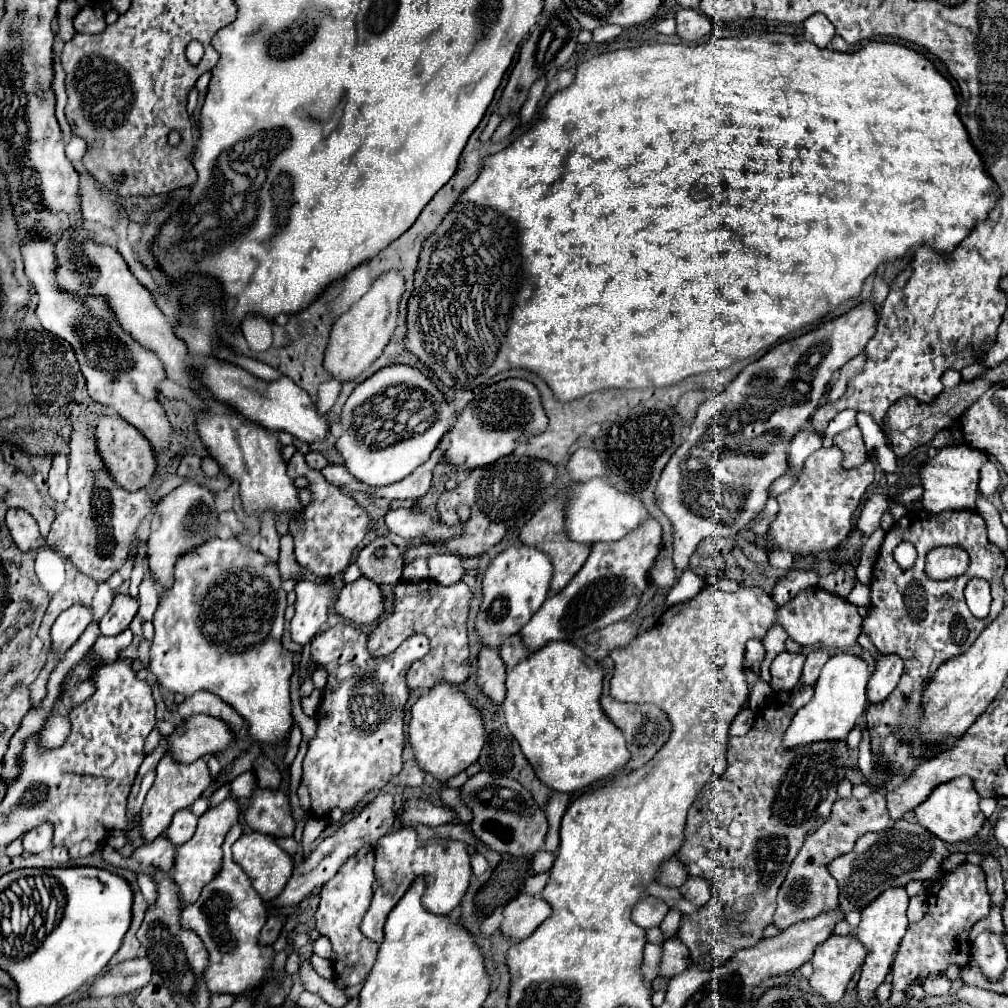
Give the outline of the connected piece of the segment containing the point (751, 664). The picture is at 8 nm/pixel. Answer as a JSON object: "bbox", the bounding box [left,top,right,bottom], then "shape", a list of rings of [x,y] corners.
{"bbox":[744,641,764,669],"shape":[[[748,641],[744,651],[744,667],[754,669],[762,663],[762,659],[764,659],[764,645],[760,641]]]}

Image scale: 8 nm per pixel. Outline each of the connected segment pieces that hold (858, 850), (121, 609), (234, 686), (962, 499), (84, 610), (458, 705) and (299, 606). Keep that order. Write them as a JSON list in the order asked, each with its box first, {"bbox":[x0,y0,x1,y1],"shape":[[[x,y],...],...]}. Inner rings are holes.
[{"bbox":[830,819,948,913],"shape":[[[898,819],[892,823],[892,829],[886,829],[884,833],[866,833],[856,841],[852,853],[846,853],[830,865],[832,875],[840,885],[840,905],[844,905],[844,911],[848,913],[868,905],[888,887],[900,887],[912,879],[934,879],[940,873],[940,863],[948,855],[946,843],[914,821],[908,823],[906,819]]]},{"bbox":[100,595,138,635],"shape":[[[114,595],[108,613],[100,619],[102,635],[116,635],[124,631],[138,611],[138,601],[128,595]]]},{"bbox":[150,537,294,743],"shape":[[[236,537],[230,539],[208,539],[206,543],[198,545],[196,549],[184,553],[176,567],[174,567],[174,583],[172,587],[164,589],[160,595],[158,609],[154,613],[154,639],[150,647],[150,671],[158,679],[158,683],[172,691],[172,693],[182,693],[182,695],[194,695],[200,689],[208,689],[216,693],[220,699],[224,699],[228,705],[232,705],[248,723],[250,723],[250,735],[262,743],[276,743],[280,741],[292,727],[292,715],[290,715],[290,675],[294,671],[292,663],[292,651],[282,645],[282,635],[284,635],[284,609],[286,609],[286,593],[280,589],[280,573],[276,563],[268,561],[262,553],[244,547]]]},{"bbox":[922,445,988,513],"shape":[[[968,445],[958,447],[944,447],[940,453],[926,461],[922,467],[922,505],[930,513],[940,511],[966,511],[976,507],[978,499],[978,483],[980,483],[980,469],[988,463],[988,455],[980,449],[972,449]]]},{"bbox":[52,605,92,655],"shape":[[[72,605],[66,611],[62,611],[52,625],[52,649],[64,655],[66,649],[78,641],[78,637],[90,623],[92,623],[92,607]]]},{"bbox":[408,681,486,783],"shape":[[[438,681],[428,693],[424,693],[412,705],[412,719],[408,725],[410,745],[420,767],[444,783],[474,763],[486,741],[484,719],[480,715],[480,709],[456,683]]]},{"bbox":[290,579,334,645],"shape":[[[330,579],[318,581],[300,581],[294,587],[296,603],[294,617],[290,621],[290,635],[294,643],[306,645],[320,631],[320,625],[328,617],[328,607],[332,603],[334,583]]]}]

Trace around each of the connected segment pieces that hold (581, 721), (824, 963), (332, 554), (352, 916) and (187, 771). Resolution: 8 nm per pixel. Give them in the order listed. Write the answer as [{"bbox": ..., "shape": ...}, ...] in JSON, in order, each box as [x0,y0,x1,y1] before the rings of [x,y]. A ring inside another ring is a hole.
[{"bbox":[502,641,630,793],"shape":[[[570,641],[548,643],[530,653],[526,659],[518,661],[512,669],[508,669],[506,675],[506,699],[502,703],[506,725],[544,785],[556,787],[556,791],[576,793],[604,777],[610,777],[628,763],[630,753],[626,743],[620,743],[620,731],[608,721],[598,703],[602,695],[604,673],[600,665],[592,661],[578,645]]]},{"bbox":[810,937,866,1005],"shape":[[[828,937],[828,941],[824,941],[824,945],[820,945],[812,957],[814,973],[810,977],[810,987],[830,1005],[838,1003],[848,981],[862,967],[864,957],[866,949],[856,937]]]},{"bbox":[288,451,370,575],"shape":[[[296,451],[288,463],[288,475],[304,475],[310,481],[312,501],[304,507],[304,525],[292,523],[290,535],[294,537],[294,555],[300,565],[310,569],[314,575],[338,575],[350,565],[350,557],[358,543],[368,531],[370,517],[368,513],[348,495],[342,493],[336,485],[328,483],[320,471],[308,469],[306,459]]]},{"bbox":[316,845,378,985],"shape":[[[364,845],[356,855],[348,857],[348,861],[338,869],[338,873],[322,885],[320,905],[316,911],[316,929],[320,935],[326,935],[332,941],[332,963],[334,963],[334,979],[340,985],[356,985],[366,979],[370,973],[378,945],[366,939],[360,931],[362,917],[366,915],[372,899],[372,883],[374,883],[374,851]]]},{"bbox":[142,753,214,841],"shape":[[[164,753],[164,757],[160,759],[158,763],[158,769],[156,769],[156,781],[152,785],[152,789],[148,791],[148,797],[142,805],[142,837],[146,841],[152,841],[152,837],[158,837],[160,833],[166,831],[166,827],[170,825],[172,821],[172,815],[178,811],[178,809],[184,809],[184,807],[190,807],[210,785],[214,783],[214,777],[208,769],[208,763],[206,759],[198,759],[190,765],[184,765],[184,763],[178,763],[170,753]]]}]

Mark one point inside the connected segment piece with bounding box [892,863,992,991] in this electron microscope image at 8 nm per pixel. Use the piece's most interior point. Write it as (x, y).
(940, 939)

